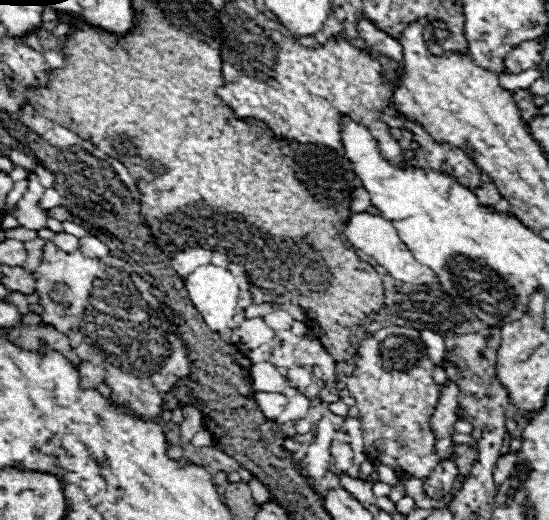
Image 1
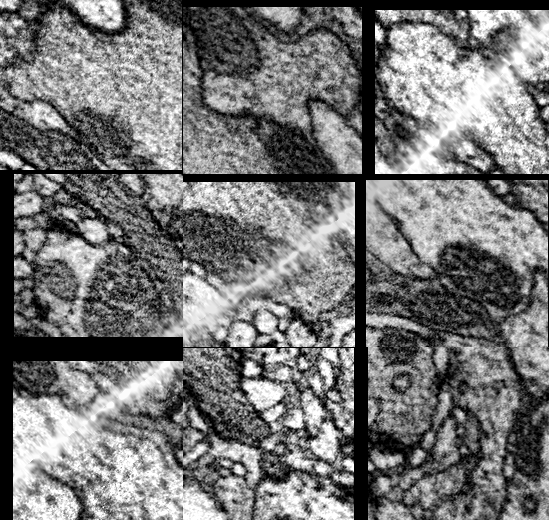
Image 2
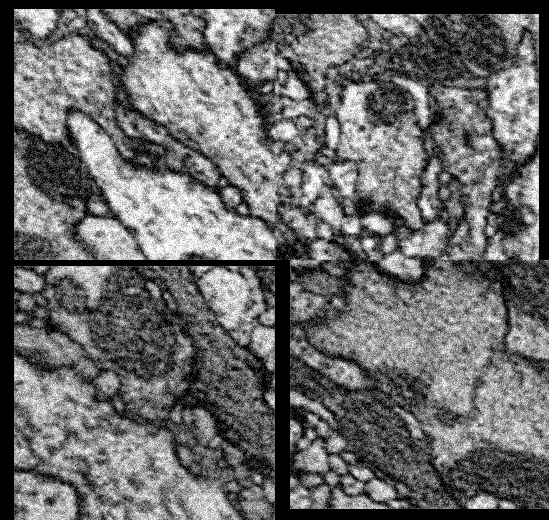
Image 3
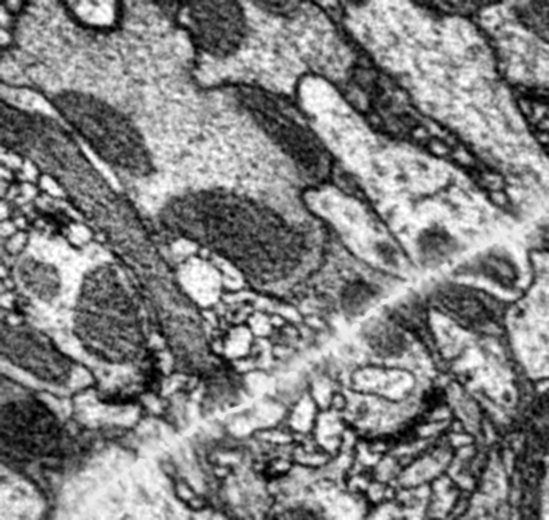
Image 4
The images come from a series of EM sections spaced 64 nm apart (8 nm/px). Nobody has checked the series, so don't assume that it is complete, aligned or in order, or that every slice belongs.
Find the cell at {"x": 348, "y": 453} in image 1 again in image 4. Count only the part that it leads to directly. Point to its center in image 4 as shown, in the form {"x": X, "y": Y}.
{"x": 327, "y": 432}

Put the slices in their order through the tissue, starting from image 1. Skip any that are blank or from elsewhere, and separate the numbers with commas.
1, 3, 2, 4

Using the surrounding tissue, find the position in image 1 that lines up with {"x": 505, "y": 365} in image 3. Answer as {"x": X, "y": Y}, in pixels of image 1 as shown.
{"x": 215, "y": 116}

